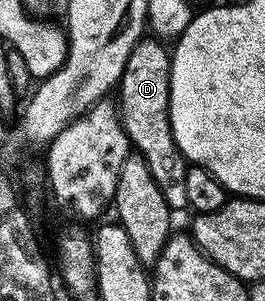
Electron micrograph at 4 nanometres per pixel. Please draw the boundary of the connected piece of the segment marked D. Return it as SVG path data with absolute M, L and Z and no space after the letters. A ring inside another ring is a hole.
M142 37L130 49L130 57L126 61L126 69L118 84L120 99L118 110L120 124L126 133L129 144L135 154L146 161L154 181L162 189L169 207L173 212L180 213L188 207L186 201L186 173L190 166L184 154L172 136L170 121L170 77L172 76L172 56L169 48L155 37ZM165 47L165 48L164 48Z

